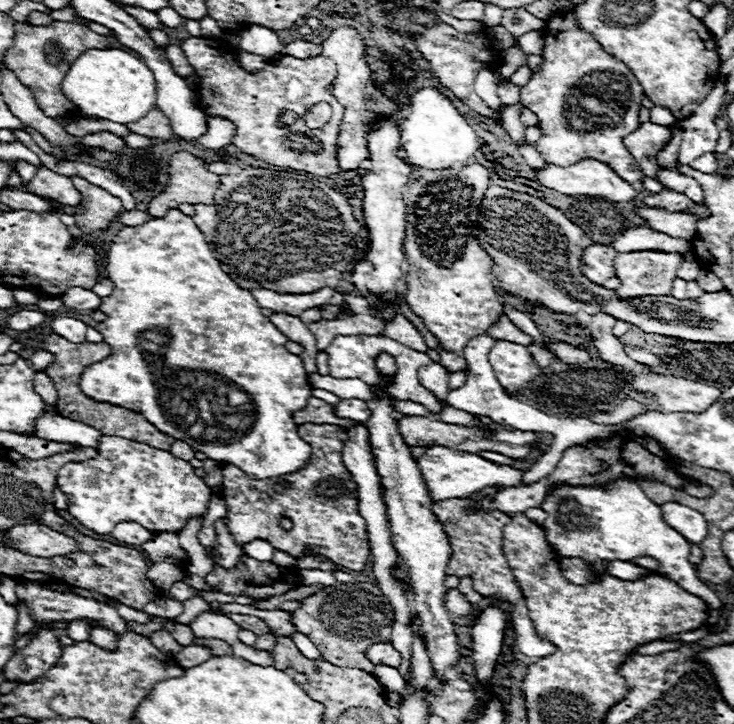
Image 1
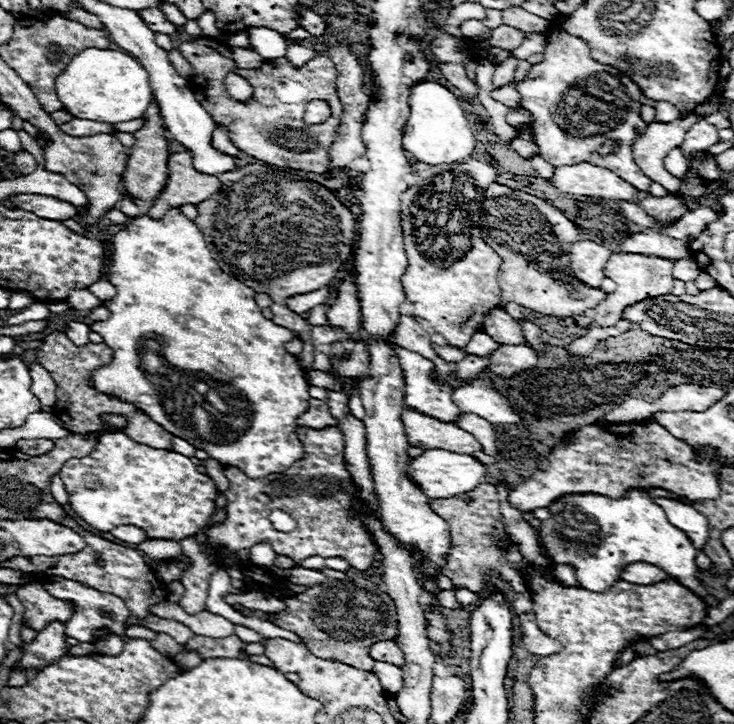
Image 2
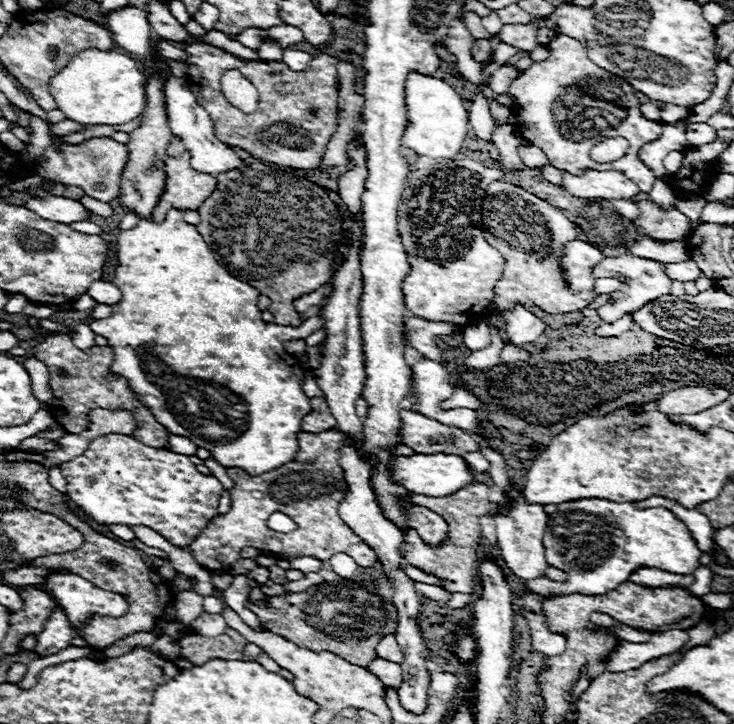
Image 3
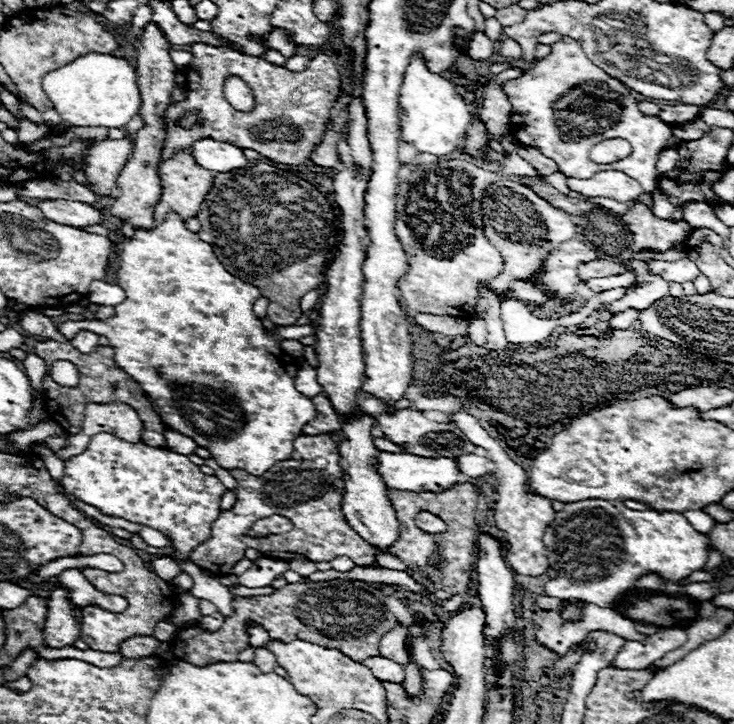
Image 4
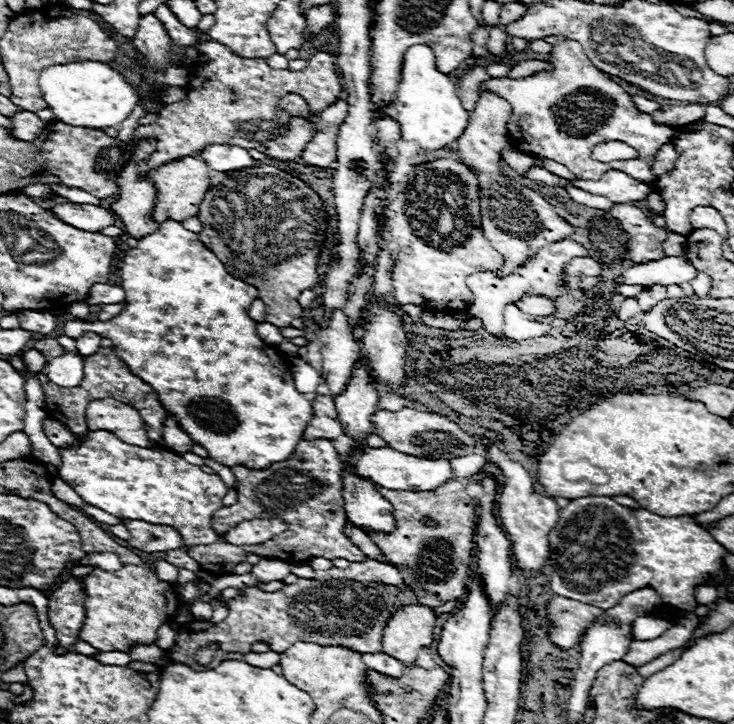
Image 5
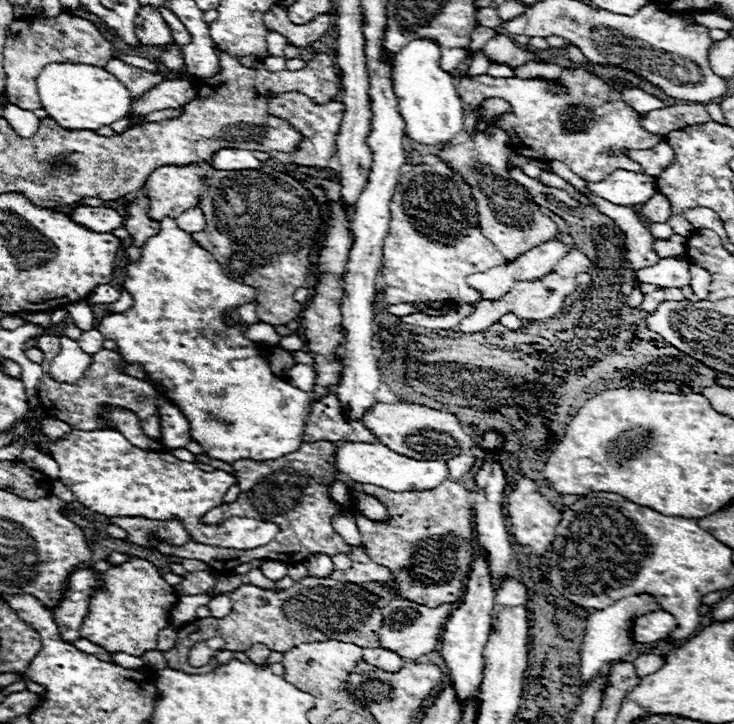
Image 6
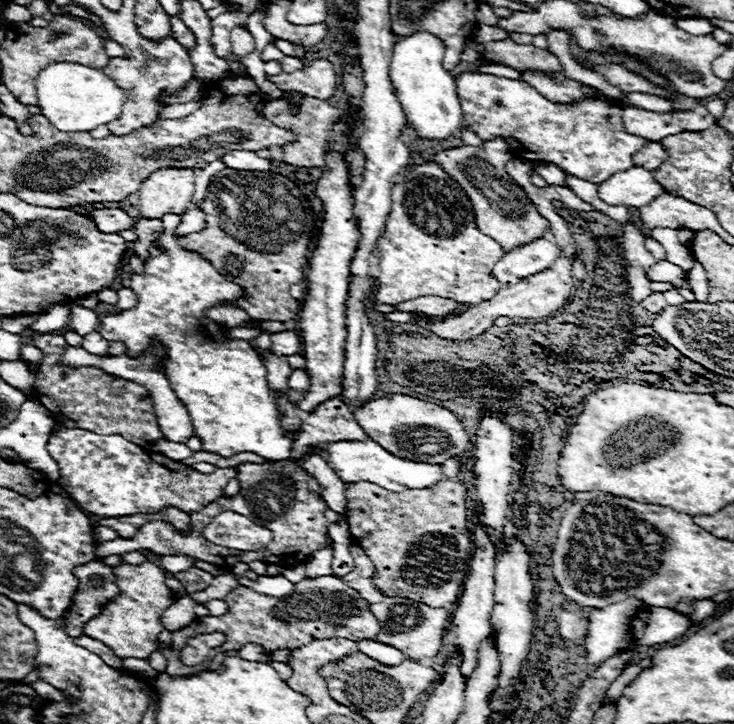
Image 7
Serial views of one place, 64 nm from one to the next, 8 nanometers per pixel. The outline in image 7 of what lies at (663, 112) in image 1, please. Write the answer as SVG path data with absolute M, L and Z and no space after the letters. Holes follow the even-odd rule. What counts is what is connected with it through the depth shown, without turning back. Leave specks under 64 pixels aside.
M620 100L620 108L626 132L652 142L658 142L676 132L706 130L712 124L716 124L716 118L704 106L698 106L696 110L688 112L676 110L674 114L656 114L650 110L630 106L626 100Z

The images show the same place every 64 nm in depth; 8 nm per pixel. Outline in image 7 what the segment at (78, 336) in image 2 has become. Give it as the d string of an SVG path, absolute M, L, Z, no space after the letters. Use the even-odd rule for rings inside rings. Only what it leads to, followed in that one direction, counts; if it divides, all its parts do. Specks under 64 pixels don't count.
M90 332L88 336L84 336L84 342L82 342L82 348L88 350L90 354L98 354L98 356L108 356L108 348L110 348L110 342L106 338L102 338L98 332Z

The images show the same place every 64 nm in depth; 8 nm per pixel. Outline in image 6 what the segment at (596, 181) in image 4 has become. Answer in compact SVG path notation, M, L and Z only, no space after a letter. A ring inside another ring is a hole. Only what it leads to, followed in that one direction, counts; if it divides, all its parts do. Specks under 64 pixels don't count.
M616 170L602 182L592 182L588 188L618 206L636 206L636 204L646 204L656 192L656 178L642 174L642 172L630 172L630 170Z

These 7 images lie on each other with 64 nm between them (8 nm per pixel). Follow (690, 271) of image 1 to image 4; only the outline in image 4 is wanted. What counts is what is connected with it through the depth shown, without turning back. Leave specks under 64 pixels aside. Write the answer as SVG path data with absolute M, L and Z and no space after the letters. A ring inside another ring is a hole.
M682 258L682 260L676 260L676 262L648 260L648 270L654 276L662 276L666 282L678 282L678 284L684 284L688 280L692 282L700 274L700 270L688 258Z

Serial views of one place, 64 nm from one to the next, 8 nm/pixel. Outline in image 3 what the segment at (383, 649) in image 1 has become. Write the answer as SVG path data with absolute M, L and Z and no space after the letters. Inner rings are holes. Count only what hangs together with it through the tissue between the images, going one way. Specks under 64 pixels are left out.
M394 634L384 636L384 638L378 642L376 652L378 652L380 658L384 658L384 660L394 660L396 664L400 664L400 662L404 660L404 656L402 656L402 652L400 652L400 646L398 646Z

